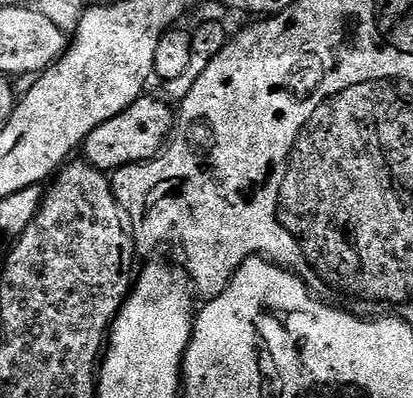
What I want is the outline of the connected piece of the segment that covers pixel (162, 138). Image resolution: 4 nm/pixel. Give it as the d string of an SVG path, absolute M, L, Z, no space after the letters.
M149 98L135 100L131 106L123 109L123 113L111 117L111 121L103 121L99 129L92 131L83 144L84 162L99 168L100 171L112 173L120 167L132 163L148 163L150 159L157 158L172 136L175 111L163 100Z

